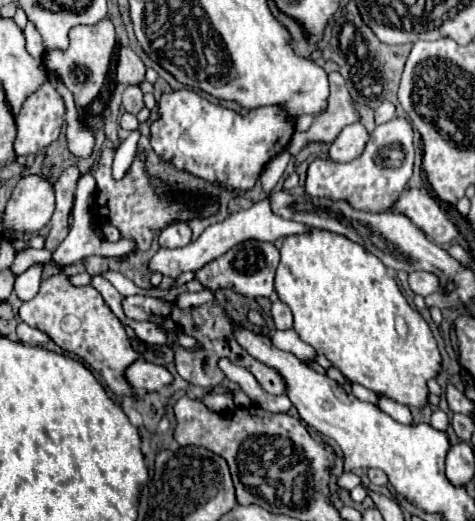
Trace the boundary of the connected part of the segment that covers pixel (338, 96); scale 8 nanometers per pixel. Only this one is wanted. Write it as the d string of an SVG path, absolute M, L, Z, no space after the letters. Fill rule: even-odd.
M332 72L328 74L328 80L330 80L328 108L314 118L312 126L306 132L296 130L292 134L292 140L288 144L288 152L292 156L298 156L300 150L312 142L322 142L330 146L332 140L336 140L336 136L342 132L342 128L360 120L360 114L354 108L344 78L338 72Z

